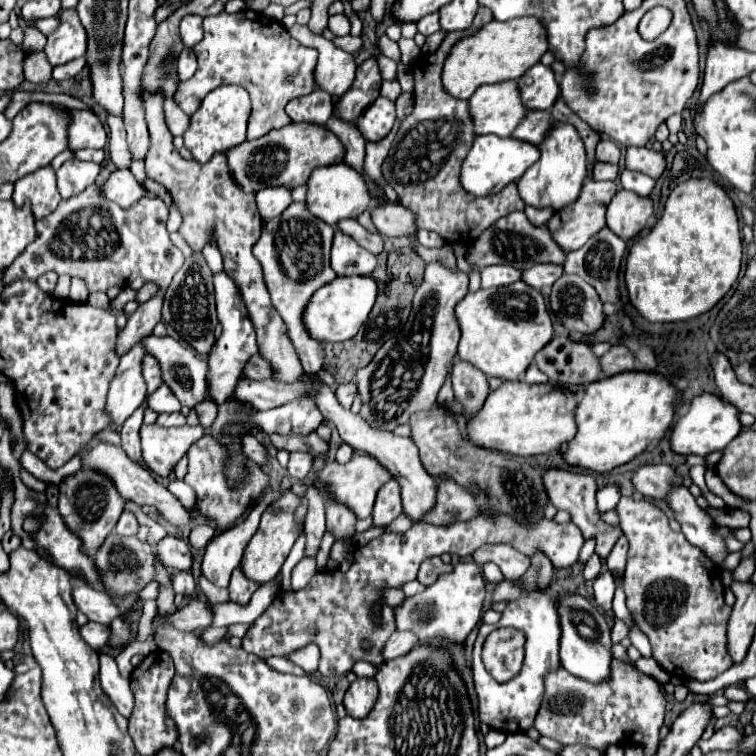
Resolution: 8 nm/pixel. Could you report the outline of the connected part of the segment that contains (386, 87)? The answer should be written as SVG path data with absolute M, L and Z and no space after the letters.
M394 79L394 81L384 81L384 83L382 83L382 91L380 91L380 95L384 95L384 97L388 97L388 99L394 101L400 93L402 93L402 89L400 89L398 79Z

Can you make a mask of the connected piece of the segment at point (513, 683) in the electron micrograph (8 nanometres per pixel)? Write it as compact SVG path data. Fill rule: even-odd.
M522 595L518 601L512 601L512 605L508 605L504 609L500 623L496 623L496 625L484 623L478 629L478 637L474 643L472 669L474 669L474 683L476 683L476 693L478 693L478 717L482 723L486 723L488 727L492 727L496 731L504 731L504 733L522 733L532 727L534 717L538 713L538 705L542 705L544 677L546 677L546 673L552 673L554 669L558 669L562 665L560 657L558 657L560 635L562 635L562 629L560 629L560 621L558 621L558 597L556 595L544 595L544 597L542 595L540 597ZM498 627L520 629L526 635L526 643L530 643L530 647L526 647L524 665L522 665L520 673L506 683L494 681L482 663L482 645L486 641L488 633Z

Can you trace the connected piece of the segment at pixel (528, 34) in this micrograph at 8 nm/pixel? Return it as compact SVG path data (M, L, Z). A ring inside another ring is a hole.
M534 17L490 21L476 35L470 35L450 49L442 67L442 87L458 99L470 99L478 85L520 79L548 51L548 39L542 23Z

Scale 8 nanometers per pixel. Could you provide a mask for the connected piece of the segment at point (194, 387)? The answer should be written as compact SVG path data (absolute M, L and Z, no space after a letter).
M150 335L150 337L144 339L144 343L146 343L148 353L154 355L160 361L162 373L164 373L164 383L174 391L174 395L180 399L182 405L194 409L202 401L212 401L212 397L208 393L208 385L206 385L206 373L208 373L208 361L206 361L206 357L204 359L198 357L194 353L194 349L184 347L182 343L174 341L172 337L160 339L160 337Z

